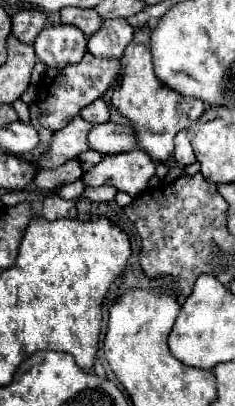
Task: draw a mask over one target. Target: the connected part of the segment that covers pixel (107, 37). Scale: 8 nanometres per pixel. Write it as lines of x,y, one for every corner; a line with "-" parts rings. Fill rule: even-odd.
124,18
104,20
100,32
88,38
88,52
98,58
120,58
132,42
132,26

